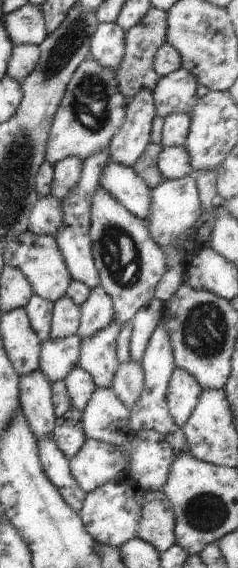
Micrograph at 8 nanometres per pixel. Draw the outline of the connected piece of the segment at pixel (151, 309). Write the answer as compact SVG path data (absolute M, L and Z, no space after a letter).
M158 298L150 299L144 307L140 307L134 317L127 322L132 325L130 335L130 357L134 363L141 363L145 349L160 321L163 302Z

